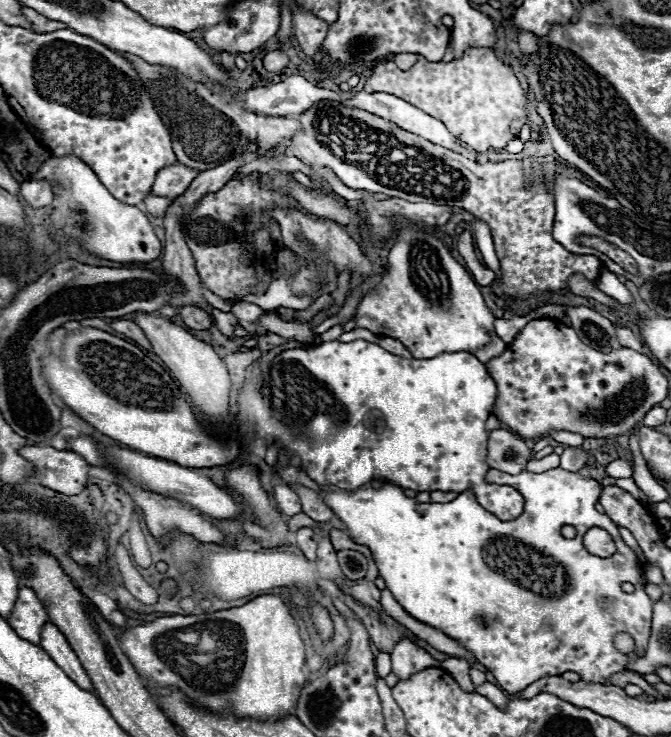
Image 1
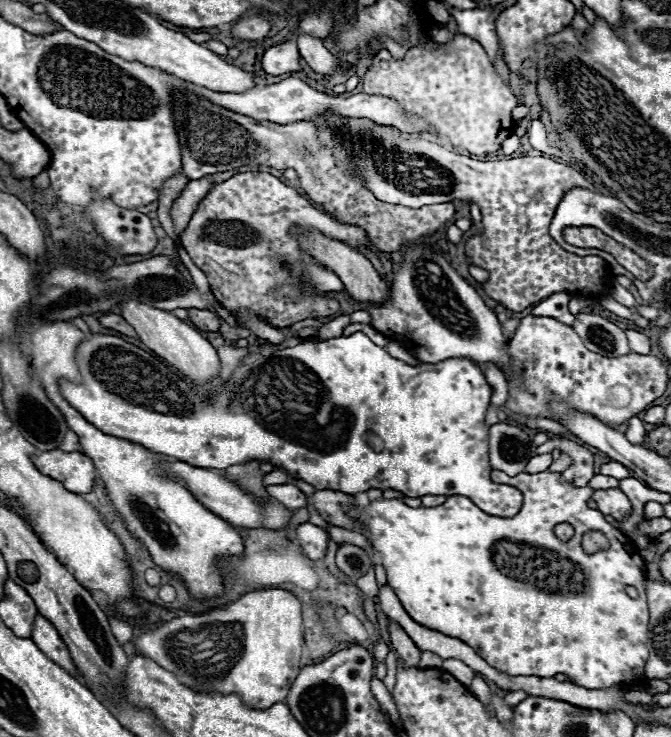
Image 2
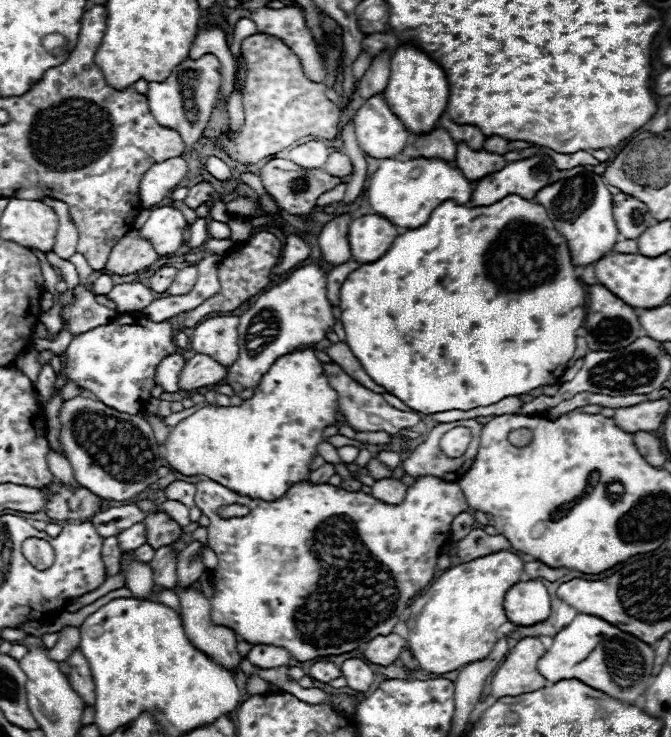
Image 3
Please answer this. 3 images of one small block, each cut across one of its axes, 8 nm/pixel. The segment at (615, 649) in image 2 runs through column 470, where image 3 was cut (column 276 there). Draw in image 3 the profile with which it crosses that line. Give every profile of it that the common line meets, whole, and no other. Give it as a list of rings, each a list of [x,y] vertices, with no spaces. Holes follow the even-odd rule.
[[[434,476],[418,478],[416,484],[408,488],[404,502],[398,506],[388,506],[388,504],[384,504],[364,492],[346,492],[346,490],[332,486],[332,484],[310,484],[308,480],[294,484],[288,490],[288,494],[276,502],[264,502],[264,500],[254,500],[250,496],[240,496],[238,492],[232,492],[230,488],[218,484],[214,480],[204,480],[204,482],[196,484],[194,502],[202,510],[202,514],[206,514],[210,518],[208,546],[216,552],[216,556],[220,560],[218,566],[212,570],[214,596],[210,598],[210,606],[212,606],[210,618],[214,620],[214,624],[226,624],[226,628],[234,628],[234,634],[250,644],[274,644],[278,648],[286,648],[292,654],[292,658],[296,658],[300,662],[306,662],[306,660],[312,660],[318,656],[338,656],[344,652],[352,652],[362,642],[364,644],[370,642],[374,636],[390,634],[394,624],[400,620],[400,614],[404,612],[404,608],[408,608],[410,598],[414,598],[422,588],[426,588],[428,582],[436,576],[436,562],[438,562],[440,550],[444,544],[450,542],[452,520],[460,512],[468,510],[468,504],[466,504],[466,498],[464,498],[460,486],[456,482],[444,482]],[[228,504],[244,504],[250,508],[250,514],[242,516],[242,518],[220,518],[216,510],[220,506],[228,506]]]

